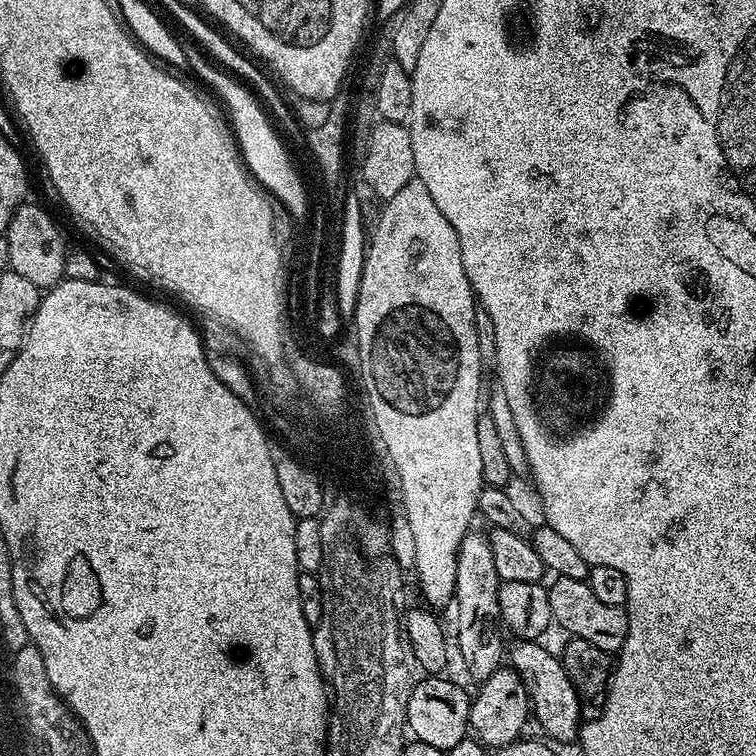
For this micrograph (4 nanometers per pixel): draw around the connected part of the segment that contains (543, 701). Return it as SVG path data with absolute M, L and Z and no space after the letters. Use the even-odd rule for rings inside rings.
M520 640L510 648L510 664L519 672L522 682L528 691L531 711L534 720L544 727L545 737L553 736L556 740L577 739L582 723L580 695L574 690L566 670L560 665L559 655L554 651L547 652L543 643L534 640Z

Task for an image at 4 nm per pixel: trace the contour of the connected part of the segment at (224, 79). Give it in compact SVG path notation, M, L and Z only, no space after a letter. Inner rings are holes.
M191 39L180 40L185 65L218 96L217 101L223 106L229 127L235 134L236 144L244 164L252 176L259 181L262 188L290 211L292 217L303 221L306 216L306 202L310 198L306 186L294 167L292 158L285 146L286 143L277 132L269 113L256 96L252 88L242 80L216 65L207 56L206 52Z

